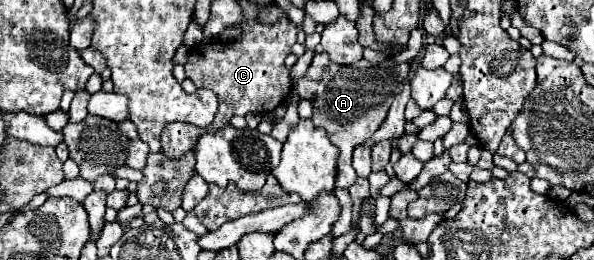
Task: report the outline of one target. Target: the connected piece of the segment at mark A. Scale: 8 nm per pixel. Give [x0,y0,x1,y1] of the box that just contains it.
[294,52,410,188]

